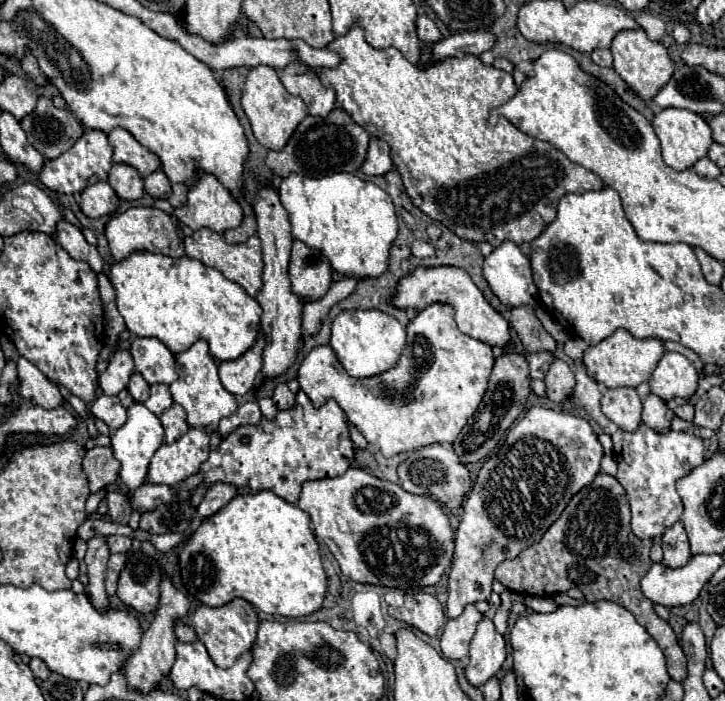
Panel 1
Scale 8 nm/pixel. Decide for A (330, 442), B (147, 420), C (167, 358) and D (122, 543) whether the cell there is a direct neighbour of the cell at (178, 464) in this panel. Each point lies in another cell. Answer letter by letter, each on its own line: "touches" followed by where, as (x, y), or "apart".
A: touches (197, 472)
B: touches (150, 461)
C: apart
D: apart

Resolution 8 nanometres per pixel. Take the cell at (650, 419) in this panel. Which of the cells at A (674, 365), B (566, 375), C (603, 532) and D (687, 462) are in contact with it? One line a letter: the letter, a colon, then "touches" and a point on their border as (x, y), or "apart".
A: touches (659, 396)
B: apart
C: apart
D: touches (654, 428)

